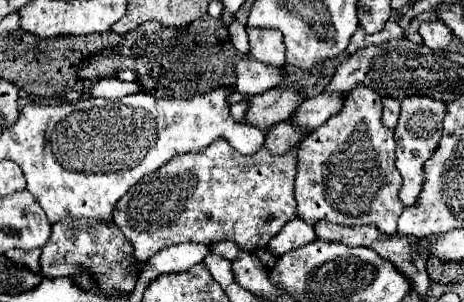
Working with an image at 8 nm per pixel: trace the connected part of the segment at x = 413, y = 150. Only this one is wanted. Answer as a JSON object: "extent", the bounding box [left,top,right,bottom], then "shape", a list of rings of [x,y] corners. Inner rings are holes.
{"extent":[396,96,446,206],"shape":[[[412,96],[410,100],[402,100],[402,112],[396,132],[396,168],[402,174],[402,188],[400,200],[404,206],[416,206],[420,192],[422,192],[422,172],[424,162],[436,150],[442,138],[442,120],[446,116],[446,104],[440,100],[430,100],[426,96]]]}

